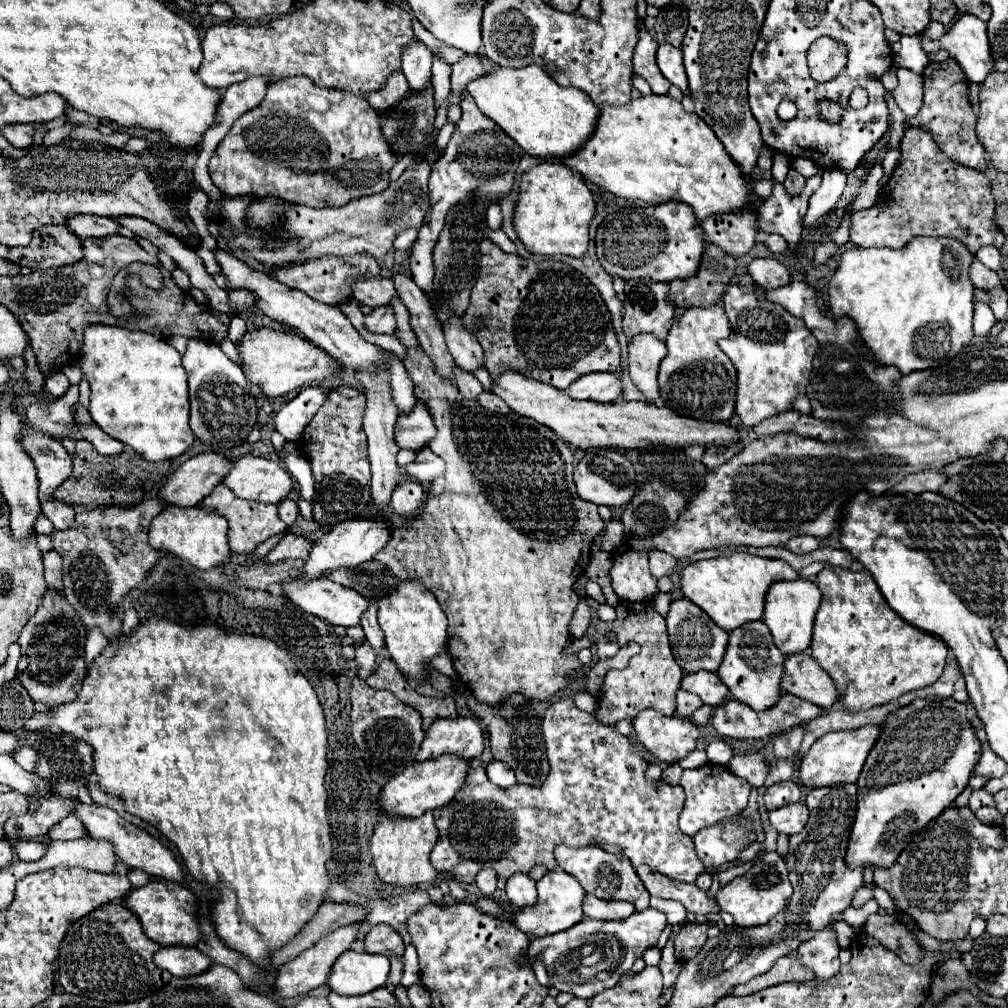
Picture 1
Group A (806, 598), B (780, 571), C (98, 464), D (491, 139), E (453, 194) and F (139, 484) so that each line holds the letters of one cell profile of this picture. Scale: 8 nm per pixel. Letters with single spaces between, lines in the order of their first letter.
A
B
C F
D E

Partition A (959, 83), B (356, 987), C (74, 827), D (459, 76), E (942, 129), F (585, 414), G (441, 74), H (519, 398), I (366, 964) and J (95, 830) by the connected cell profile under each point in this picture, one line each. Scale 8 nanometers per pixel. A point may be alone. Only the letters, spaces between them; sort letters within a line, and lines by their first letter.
A E
B I
C
D
F H
G
J

